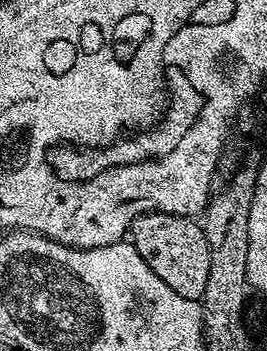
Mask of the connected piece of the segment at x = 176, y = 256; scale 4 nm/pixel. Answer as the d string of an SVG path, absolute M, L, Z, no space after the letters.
M148 211L133 221L131 242L139 257L147 261L151 273L155 273L159 281L175 289L179 297L204 300L207 272L211 269L211 249L207 249L207 237L196 218L162 211Z

